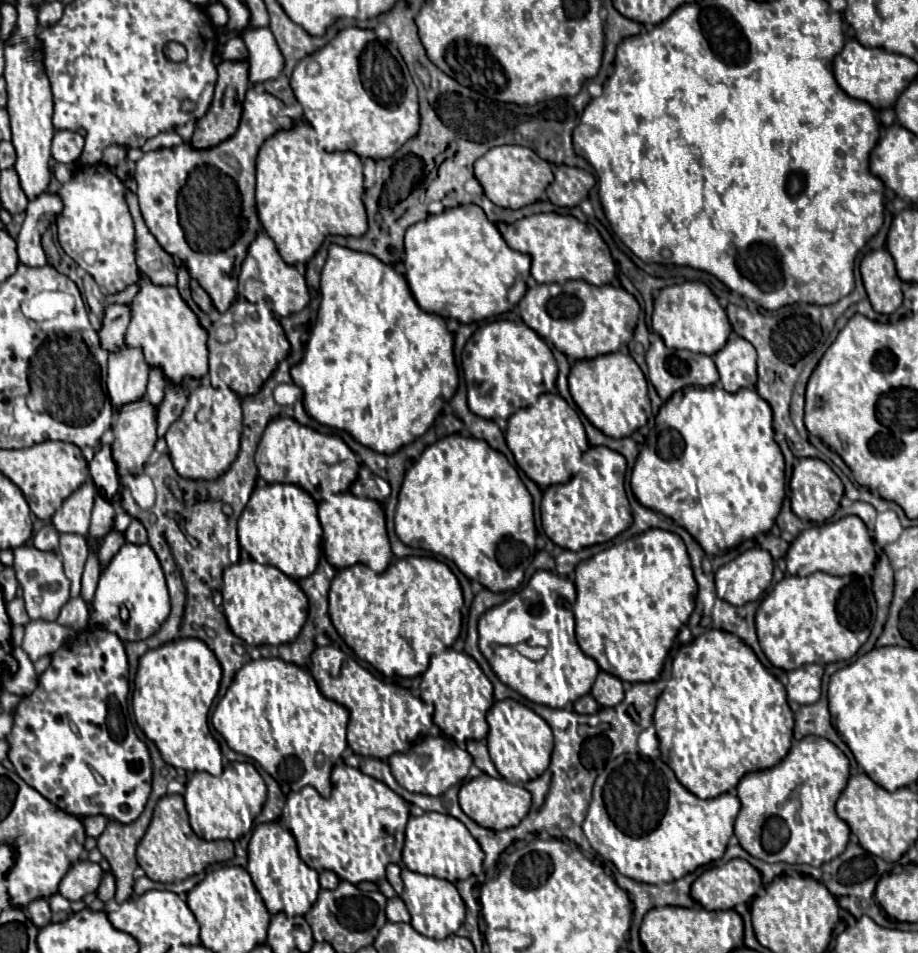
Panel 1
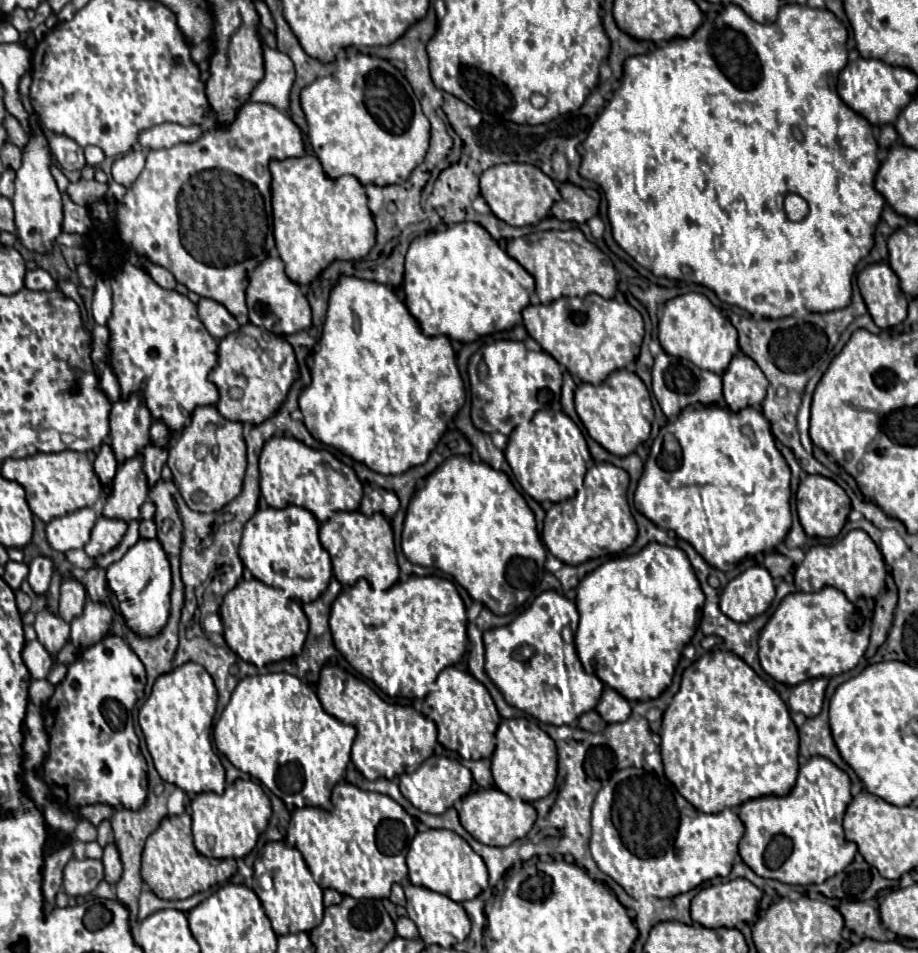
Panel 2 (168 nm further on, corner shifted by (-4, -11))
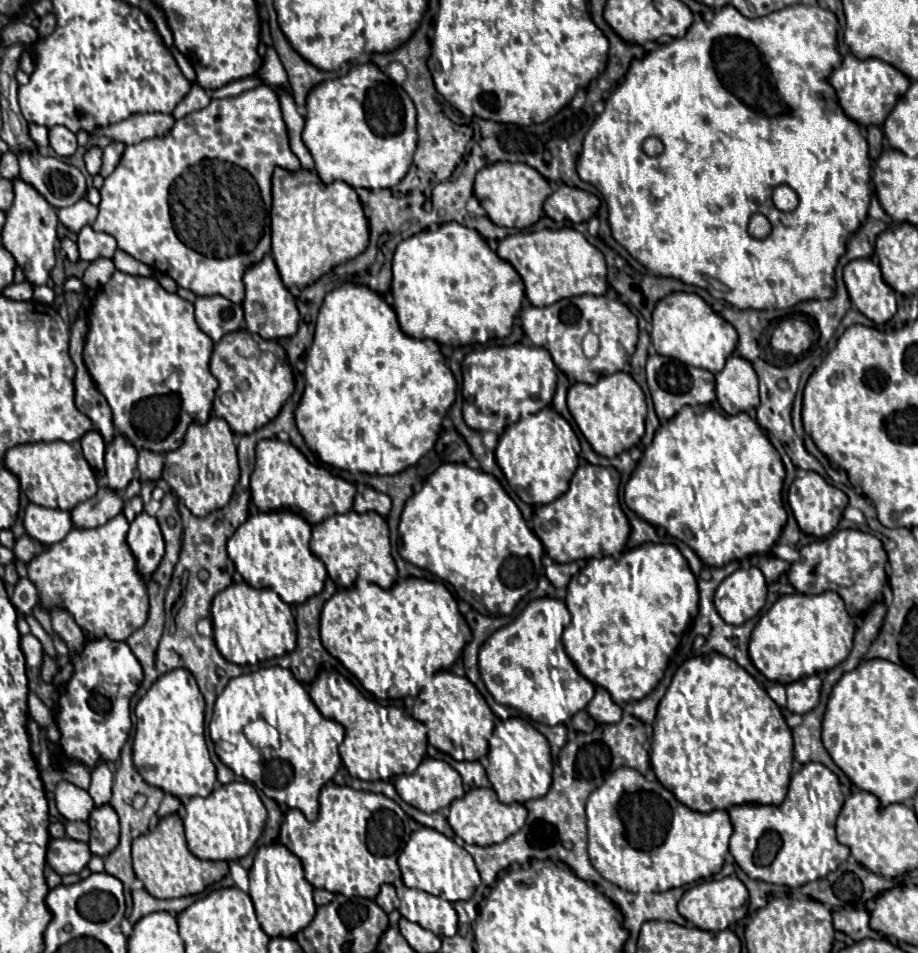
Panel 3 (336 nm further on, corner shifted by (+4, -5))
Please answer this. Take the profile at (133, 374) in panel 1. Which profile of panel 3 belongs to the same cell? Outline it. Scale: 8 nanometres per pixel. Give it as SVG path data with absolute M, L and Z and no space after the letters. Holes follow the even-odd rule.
M114 434L114 440L106 444L106 484L114 490L126 490L136 476L138 450L128 442L124 434Z

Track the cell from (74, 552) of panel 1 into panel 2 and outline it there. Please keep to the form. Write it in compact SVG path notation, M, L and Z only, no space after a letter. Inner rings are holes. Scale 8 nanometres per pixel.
M66 574L60 586L60 616L72 622L82 614L84 604L86 604L86 590L72 574Z

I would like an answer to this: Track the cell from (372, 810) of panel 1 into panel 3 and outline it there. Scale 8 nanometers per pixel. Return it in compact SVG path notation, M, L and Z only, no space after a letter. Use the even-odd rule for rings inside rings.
M328 782L320 792L320 814L314 822L306 820L300 810L288 810L286 818L280 828L278 842L284 844L290 852L294 852L302 866L306 880L314 888L324 888L334 894L344 896L364 896L364 898L376 898L382 884L392 884L396 876L400 874L396 858L402 852L402 848L408 842L412 828L410 828L410 816L390 798L384 794L354 790L350 786L338 786L334 782Z

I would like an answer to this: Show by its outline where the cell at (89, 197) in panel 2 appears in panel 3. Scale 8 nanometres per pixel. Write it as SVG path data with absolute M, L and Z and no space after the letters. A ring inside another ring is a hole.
M20 150L18 162L20 162L20 176L28 184L32 184L56 210L60 210L64 206L72 206L86 196L86 178L76 166L70 166L58 158L42 156L38 150L30 150L30 152Z

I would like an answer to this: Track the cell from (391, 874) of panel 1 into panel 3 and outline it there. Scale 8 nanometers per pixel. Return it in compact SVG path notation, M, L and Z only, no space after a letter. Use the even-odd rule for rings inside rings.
M388 884L388 886L382 886L376 902L378 902L386 912L392 912L394 908L398 908L398 896L396 896L394 886L390 886L390 884Z

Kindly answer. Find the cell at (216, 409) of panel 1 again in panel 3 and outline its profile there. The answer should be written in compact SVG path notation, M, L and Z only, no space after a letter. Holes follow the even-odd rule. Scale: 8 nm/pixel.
M210 414L206 424L192 422L182 444L166 454L162 478L168 482L174 494L184 500L186 508L194 516L206 516L212 510L226 506L240 478L234 432L230 430L228 422L214 414Z

